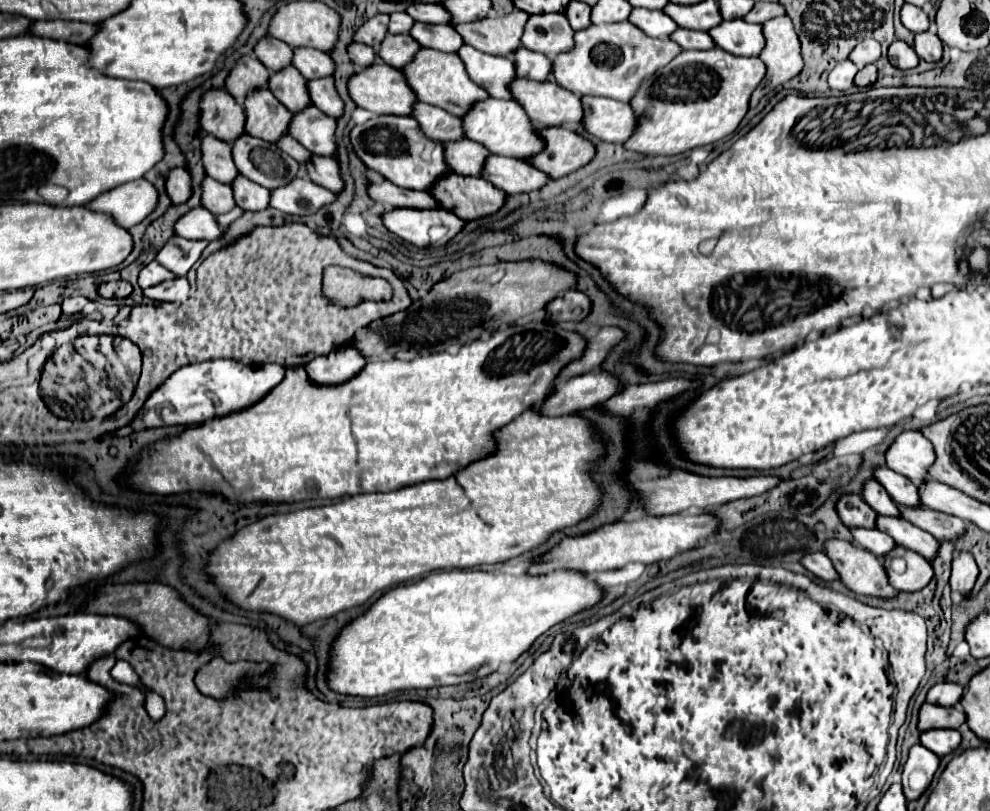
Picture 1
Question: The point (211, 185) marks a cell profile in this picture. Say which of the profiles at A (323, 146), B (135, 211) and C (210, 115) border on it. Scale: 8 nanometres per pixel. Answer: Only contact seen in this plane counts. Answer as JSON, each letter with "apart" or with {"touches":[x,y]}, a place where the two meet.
{"A":"apart","B":"apart","C":"apart"}

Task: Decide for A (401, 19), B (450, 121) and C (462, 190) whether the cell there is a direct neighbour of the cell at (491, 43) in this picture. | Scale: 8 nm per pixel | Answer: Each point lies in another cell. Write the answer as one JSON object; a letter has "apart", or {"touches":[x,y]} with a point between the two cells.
{"A":"apart","B":"apart","C":"apart"}

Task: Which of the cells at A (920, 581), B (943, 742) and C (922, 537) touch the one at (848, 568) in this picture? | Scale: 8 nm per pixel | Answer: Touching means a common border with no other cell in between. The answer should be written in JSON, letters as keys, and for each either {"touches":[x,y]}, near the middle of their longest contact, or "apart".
{"A":{"touches":[891,584]},"B":"apart","C":"apart"}

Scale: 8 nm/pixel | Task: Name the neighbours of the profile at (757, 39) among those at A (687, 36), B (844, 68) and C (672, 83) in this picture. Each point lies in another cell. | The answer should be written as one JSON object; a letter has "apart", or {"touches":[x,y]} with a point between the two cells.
{"A":{"touches":[711,38]},"B":"apart","C":{"touches":[735,54]}}

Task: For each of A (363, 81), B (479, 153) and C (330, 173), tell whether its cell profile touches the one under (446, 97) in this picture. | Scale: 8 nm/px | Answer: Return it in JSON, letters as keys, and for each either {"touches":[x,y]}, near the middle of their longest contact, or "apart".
{"A":{"touches":[408,85]},"B":"apart","C":"apart"}

